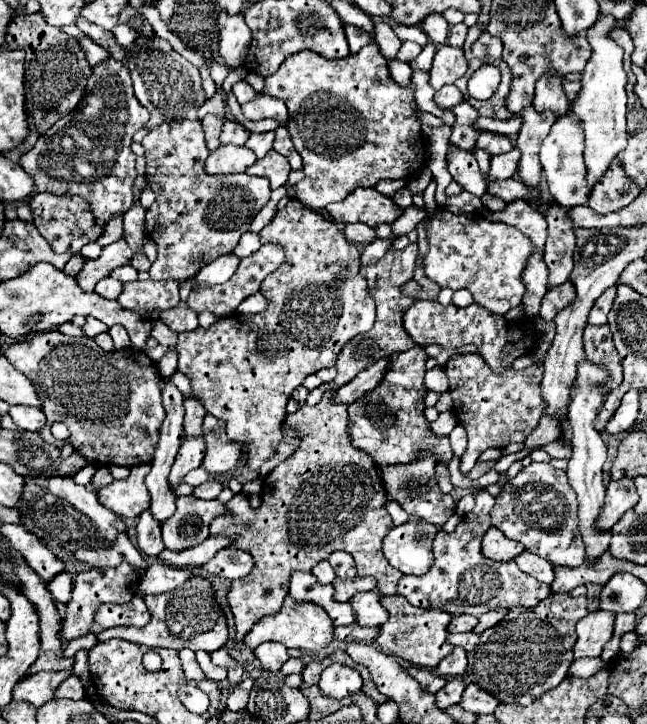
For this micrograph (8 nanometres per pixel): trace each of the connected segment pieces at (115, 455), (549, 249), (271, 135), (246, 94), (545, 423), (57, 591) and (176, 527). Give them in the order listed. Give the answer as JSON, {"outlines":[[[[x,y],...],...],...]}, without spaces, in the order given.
{"outlines":[[[[59,331],[49,333],[35,333],[27,337],[23,343],[15,343],[5,351],[5,357],[15,365],[21,373],[29,375],[29,379],[35,383],[35,389],[43,401],[43,413],[47,415],[45,429],[39,431],[43,441],[53,443],[57,447],[63,447],[65,443],[59,439],[53,439],[51,425],[61,421],[67,425],[71,437],[69,443],[77,453],[81,453],[85,459],[101,463],[105,467],[111,465],[141,465],[151,463],[155,445],[157,445],[157,429],[163,421],[163,403],[161,403],[161,375],[149,357],[139,349],[125,349],[125,351],[113,351],[105,353],[97,343],[89,337],[67,337]]],[[[551,205],[547,209],[547,243],[545,243],[545,263],[549,267],[549,287],[565,283],[573,271],[573,249],[575,249],[575,227],[567,217],[569,209],[561,205]]],[[[267,131],[267,133],[261,133],[261,135],[251,135],[245,143],[245,147],[253,149],[255,155],[261,159],[265,157],[265,153],[273,147],[273,139],[275,139],[275,131]]],[[[237,81],[233,85],[233,91],[235,91],[235,97],[241,105],[245,105],[247,101],[251,101],[251,97],[257,97],[257,93],[253,91],[253,87],[247,83],[247,81]]],[[[545,415],[545,417],[541,417],[541,423],[537,427],[539,429],[525,439],[525,447],[539,447],[539,445],[545,445],[545,443],[559,439],[559,429],[557,429],[559,425],[555,419]]],[[[67,571],[59,573],[47,587],[49,587],[55,603],[67,605],[71,601],[71,573],[67,573]]],[[[189,495],[177,497],[177,511],[163,525],[165,547],[179,551],[199,545],[209,537],[209,523],[219,515],[225,515],[225,505],[217,499],[201,501]]]]}

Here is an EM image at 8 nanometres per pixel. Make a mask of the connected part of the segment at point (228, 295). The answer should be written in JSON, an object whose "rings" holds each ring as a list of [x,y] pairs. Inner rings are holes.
{"rings":[[[261,245],[259,251],[255,251],[253,255],[245,257],[245,259],[241,259],[235,275],[227,283],[223,283],[223,285],[209,285],[209,287],[207,285],[205,287],[193,287],[193,291],[191,291],[189,299],[187,299],[187,305],[193,311],[197,311],[197,313],[209,311],[209,313],[215,313],[215,315],[229,315],[229,313],[233,313],[239,307],[239,303],[245,297],[249,297],[249,295],[259,291],[261,281],[269,273],[273,273],[281,265],[283,259],[285,259],[285,255],[281,251],[281,245]]]}

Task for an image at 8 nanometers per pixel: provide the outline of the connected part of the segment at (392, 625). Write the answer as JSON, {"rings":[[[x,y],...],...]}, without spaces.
{"rings":[[[383,595],[383,605],[389,607],[389,621],[381,627],[381,637],[375,639],[375,643],[387,653],[397,655],[417,667],[435,669],[439,661],[453,651],[453,645],[447,643],[447,625],[453,619],[449,611],[443,609],[419,609],[413,607],[405,597],[401,595]]]}

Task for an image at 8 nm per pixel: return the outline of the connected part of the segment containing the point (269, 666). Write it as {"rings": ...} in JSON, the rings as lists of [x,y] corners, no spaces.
{"rings":[[[265,643],[255,649],[255,655],[259,657],[265,671],[279,671],[279,667],[289,659],[287,647],[281,643]]]}

